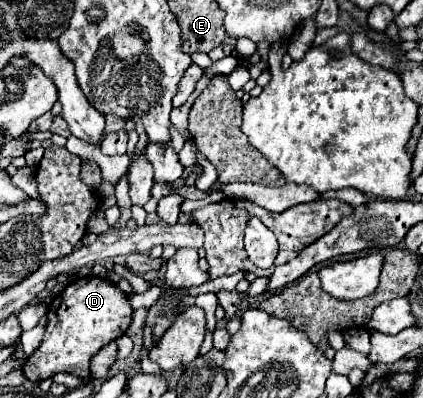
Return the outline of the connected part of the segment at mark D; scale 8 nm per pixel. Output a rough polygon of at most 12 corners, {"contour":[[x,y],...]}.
{"contour":[[77,277],[47,309],[29,381],[89,379],[89,361],[131,323],[129,297]]}

